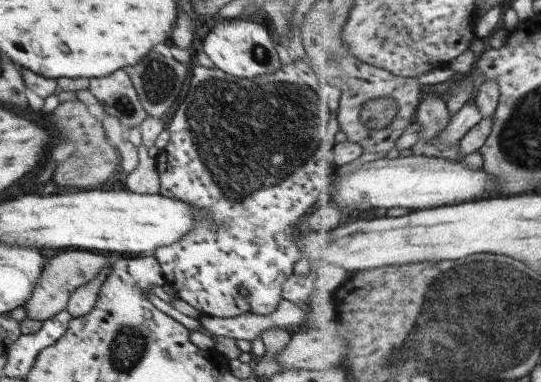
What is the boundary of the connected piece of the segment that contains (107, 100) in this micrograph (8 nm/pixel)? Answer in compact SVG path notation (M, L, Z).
M124 70L90 79L89 90L96 100L105 104L104 113L118 120L125 129L139 127L148 119L129 74Z

